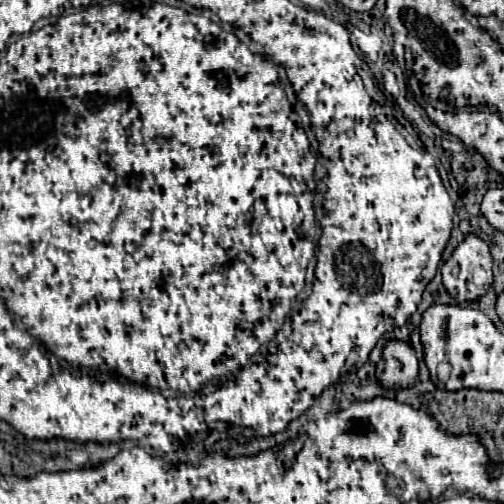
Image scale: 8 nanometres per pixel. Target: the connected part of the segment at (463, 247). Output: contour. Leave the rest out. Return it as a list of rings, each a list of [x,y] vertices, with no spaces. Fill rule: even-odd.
[[[468,235],[442,265],[442,285],[458,301],[476,301],[492,287],[492,255],[476,235]]]

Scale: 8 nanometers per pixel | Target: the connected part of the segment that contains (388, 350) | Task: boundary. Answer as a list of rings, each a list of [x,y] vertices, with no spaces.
[[[390,341],[384,347],[382,361],[376,367],[376,379],[386,389],[412,387],[418,375],[418,359],[414,349],[404,341]]]

